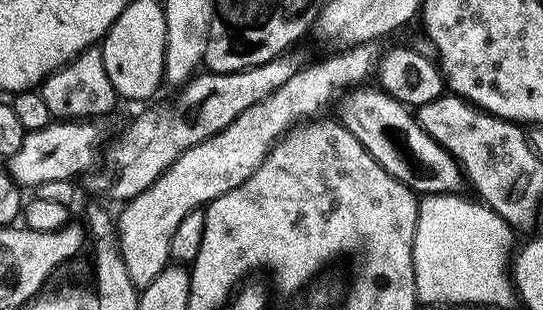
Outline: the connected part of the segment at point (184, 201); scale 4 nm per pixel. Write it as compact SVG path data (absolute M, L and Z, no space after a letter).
M377 42L366 43L357 47L342 51L340 55L326 59L316 65L305 66L298 74L294 75L284 87L278 89L270 97L248 109L234 124L223 132L210 137L202 145L187 151L168 172L162 176L154 186L146 193L142 193L136 199L127 204L128 207L121 215L118 215L118 246L120 254L126 261L126 269L138 289L143 289L152 284L157 277L170 265L171 242L178 232L182 221L190 214L207 208L209 203L220 199L226 193L240 188L258 171L268 159L269 153L295 126L300 123L317 118L320 111L324 110L332 101L335 93L344 89L349 90L361 86L371 74L375 74L376 68L382 58L382 50Z

